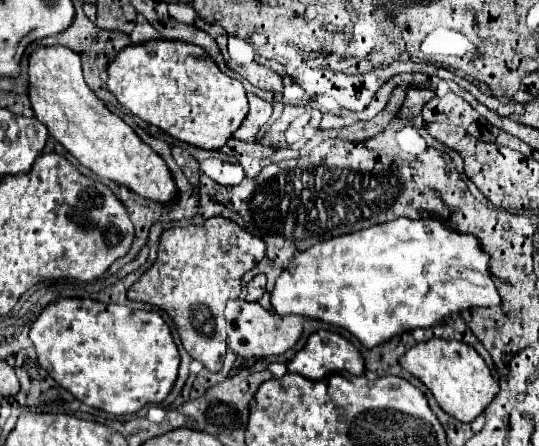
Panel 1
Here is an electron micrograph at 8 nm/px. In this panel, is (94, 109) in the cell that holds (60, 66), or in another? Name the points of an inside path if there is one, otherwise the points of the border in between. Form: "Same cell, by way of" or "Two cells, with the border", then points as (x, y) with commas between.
Same cell, by way of (75, 85)

